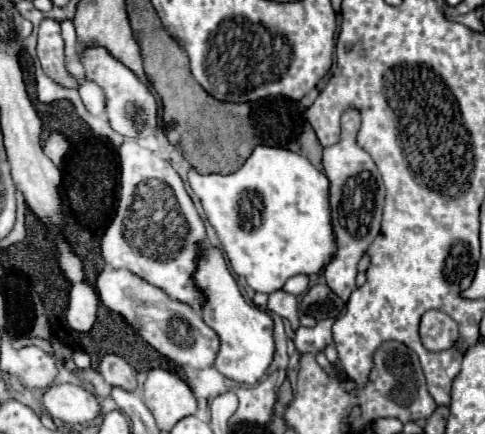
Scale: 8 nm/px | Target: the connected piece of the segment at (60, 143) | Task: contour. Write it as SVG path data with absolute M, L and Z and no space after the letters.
M52 133L50 139L44 145L44 153L58 167L62 165L62 161L64 161L64 157L66 157L68 151L70 151L70 141L64 135L60 135L60 133Z

